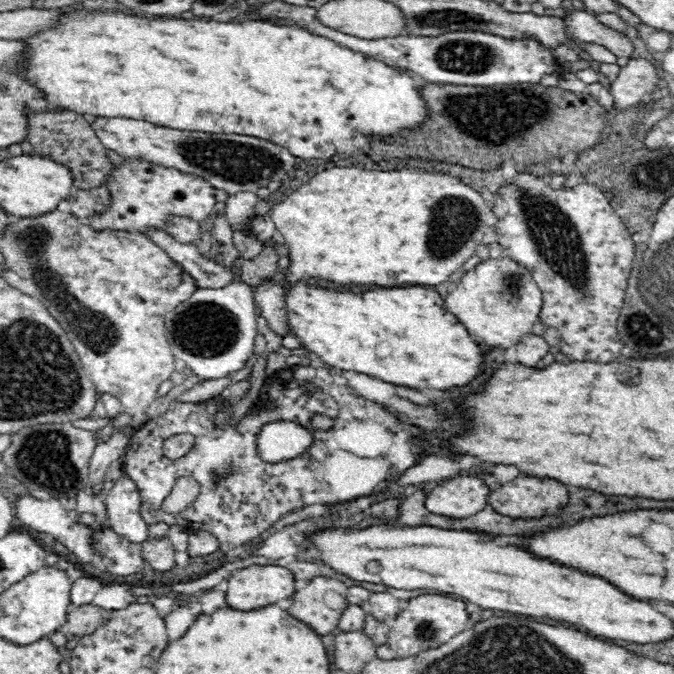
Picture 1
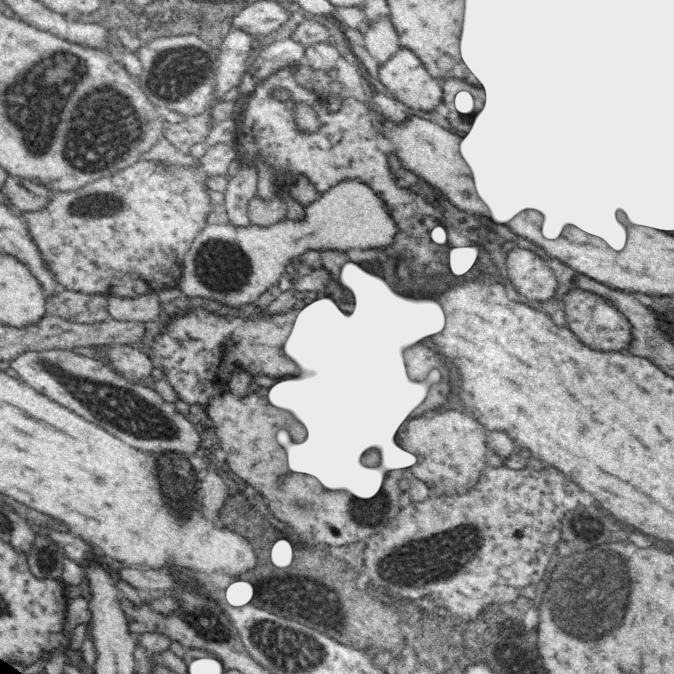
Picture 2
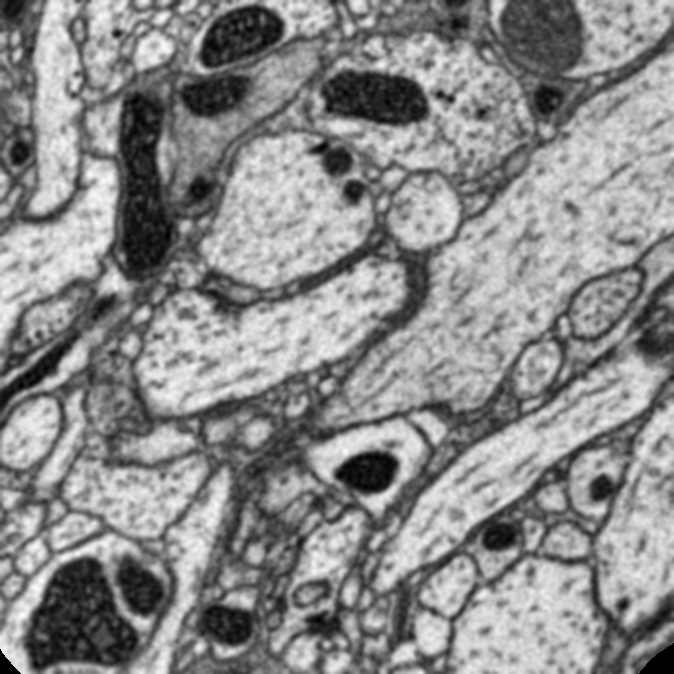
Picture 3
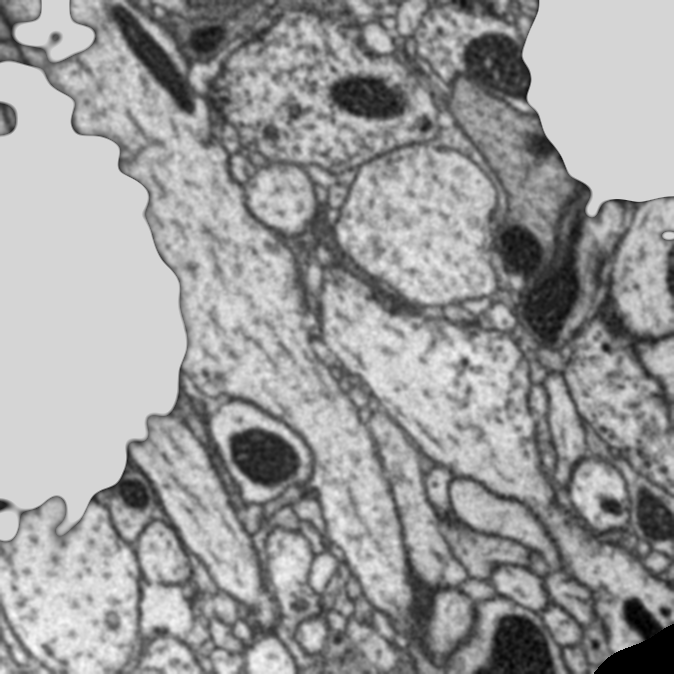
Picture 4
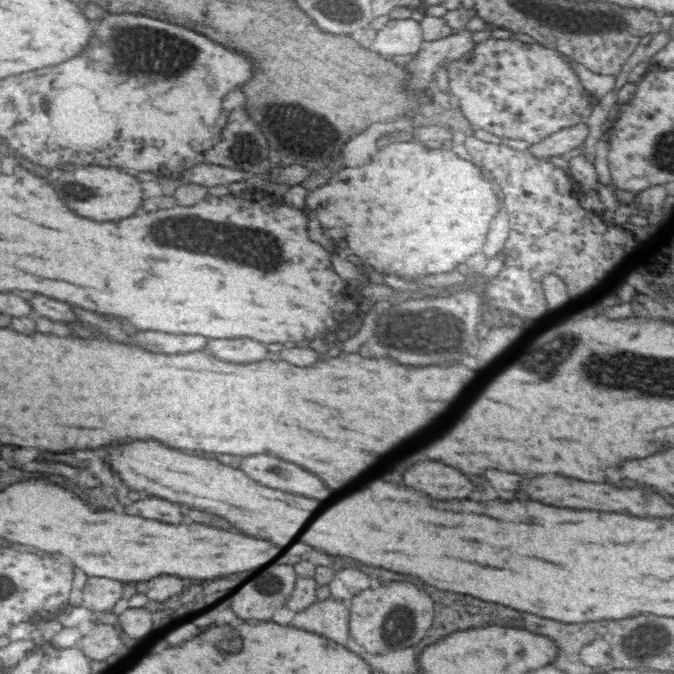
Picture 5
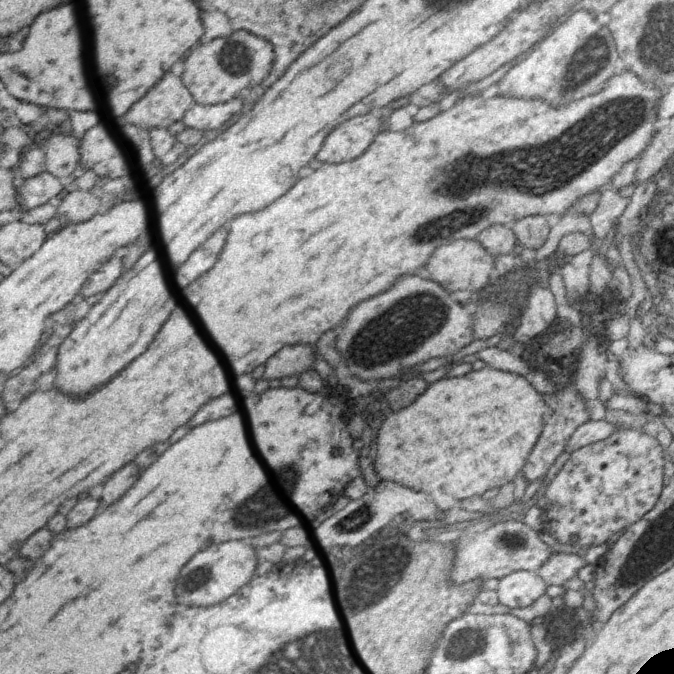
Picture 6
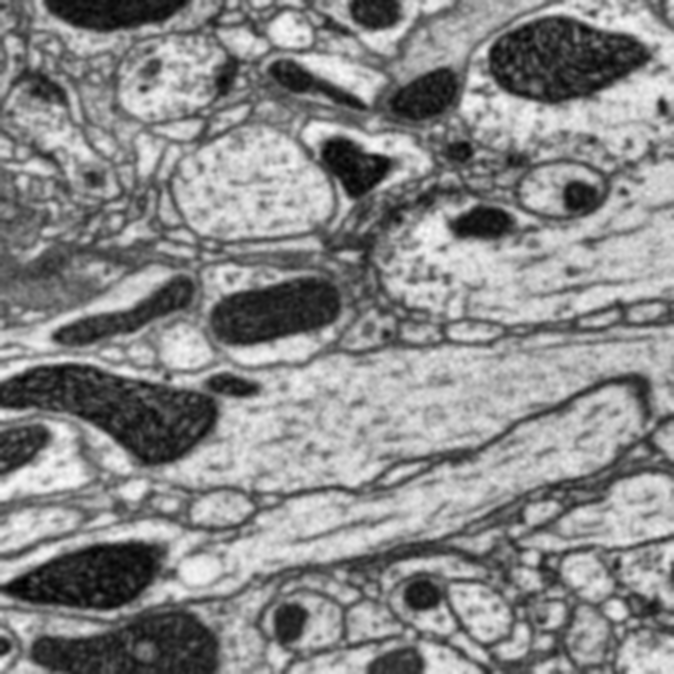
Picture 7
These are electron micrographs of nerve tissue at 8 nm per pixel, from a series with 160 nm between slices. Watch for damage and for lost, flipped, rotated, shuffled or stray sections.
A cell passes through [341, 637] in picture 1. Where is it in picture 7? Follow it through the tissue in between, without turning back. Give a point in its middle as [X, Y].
[369, 621]

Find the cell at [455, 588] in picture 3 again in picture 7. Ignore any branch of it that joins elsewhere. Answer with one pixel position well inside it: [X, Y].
[484, 613]

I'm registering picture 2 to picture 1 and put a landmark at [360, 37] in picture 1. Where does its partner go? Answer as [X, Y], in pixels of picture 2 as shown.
[183, 595]

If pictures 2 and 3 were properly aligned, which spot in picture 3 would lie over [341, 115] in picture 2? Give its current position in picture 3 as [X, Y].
[379, 554]

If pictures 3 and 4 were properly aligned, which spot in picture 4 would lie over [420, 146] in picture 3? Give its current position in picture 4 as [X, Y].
[307, 131]

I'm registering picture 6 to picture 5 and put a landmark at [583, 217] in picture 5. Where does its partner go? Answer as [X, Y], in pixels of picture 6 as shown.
[602, 352]

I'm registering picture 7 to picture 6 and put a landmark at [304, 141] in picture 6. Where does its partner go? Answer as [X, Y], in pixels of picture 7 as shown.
[258, 524]

